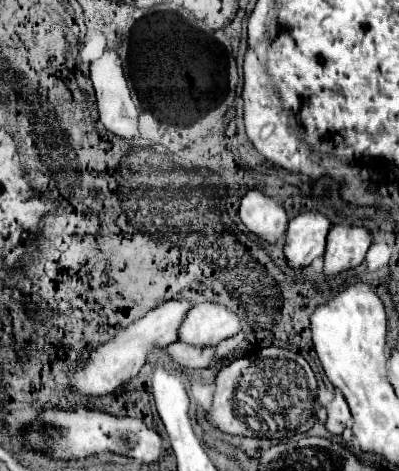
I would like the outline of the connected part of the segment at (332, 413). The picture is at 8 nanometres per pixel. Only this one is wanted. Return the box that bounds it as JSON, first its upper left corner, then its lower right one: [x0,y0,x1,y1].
[325,391,351,435]

